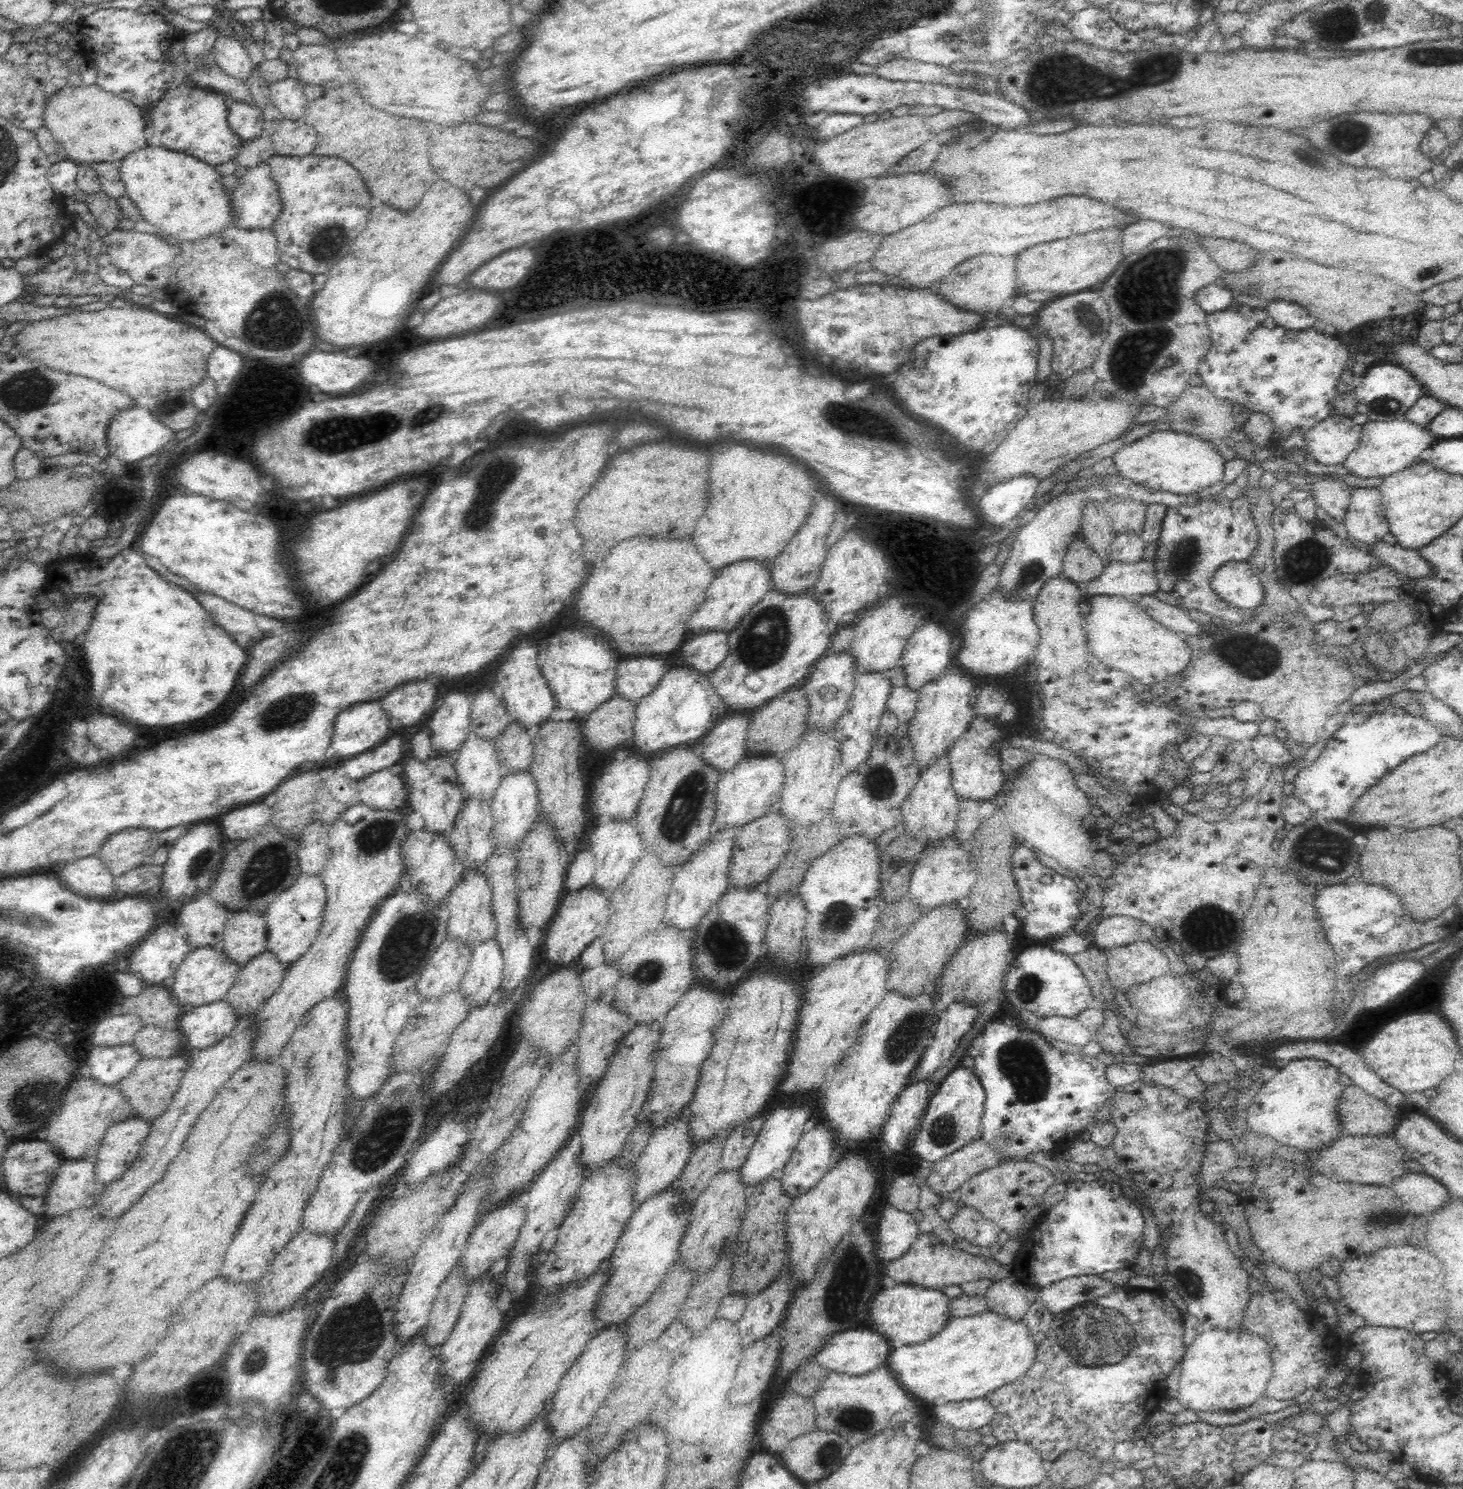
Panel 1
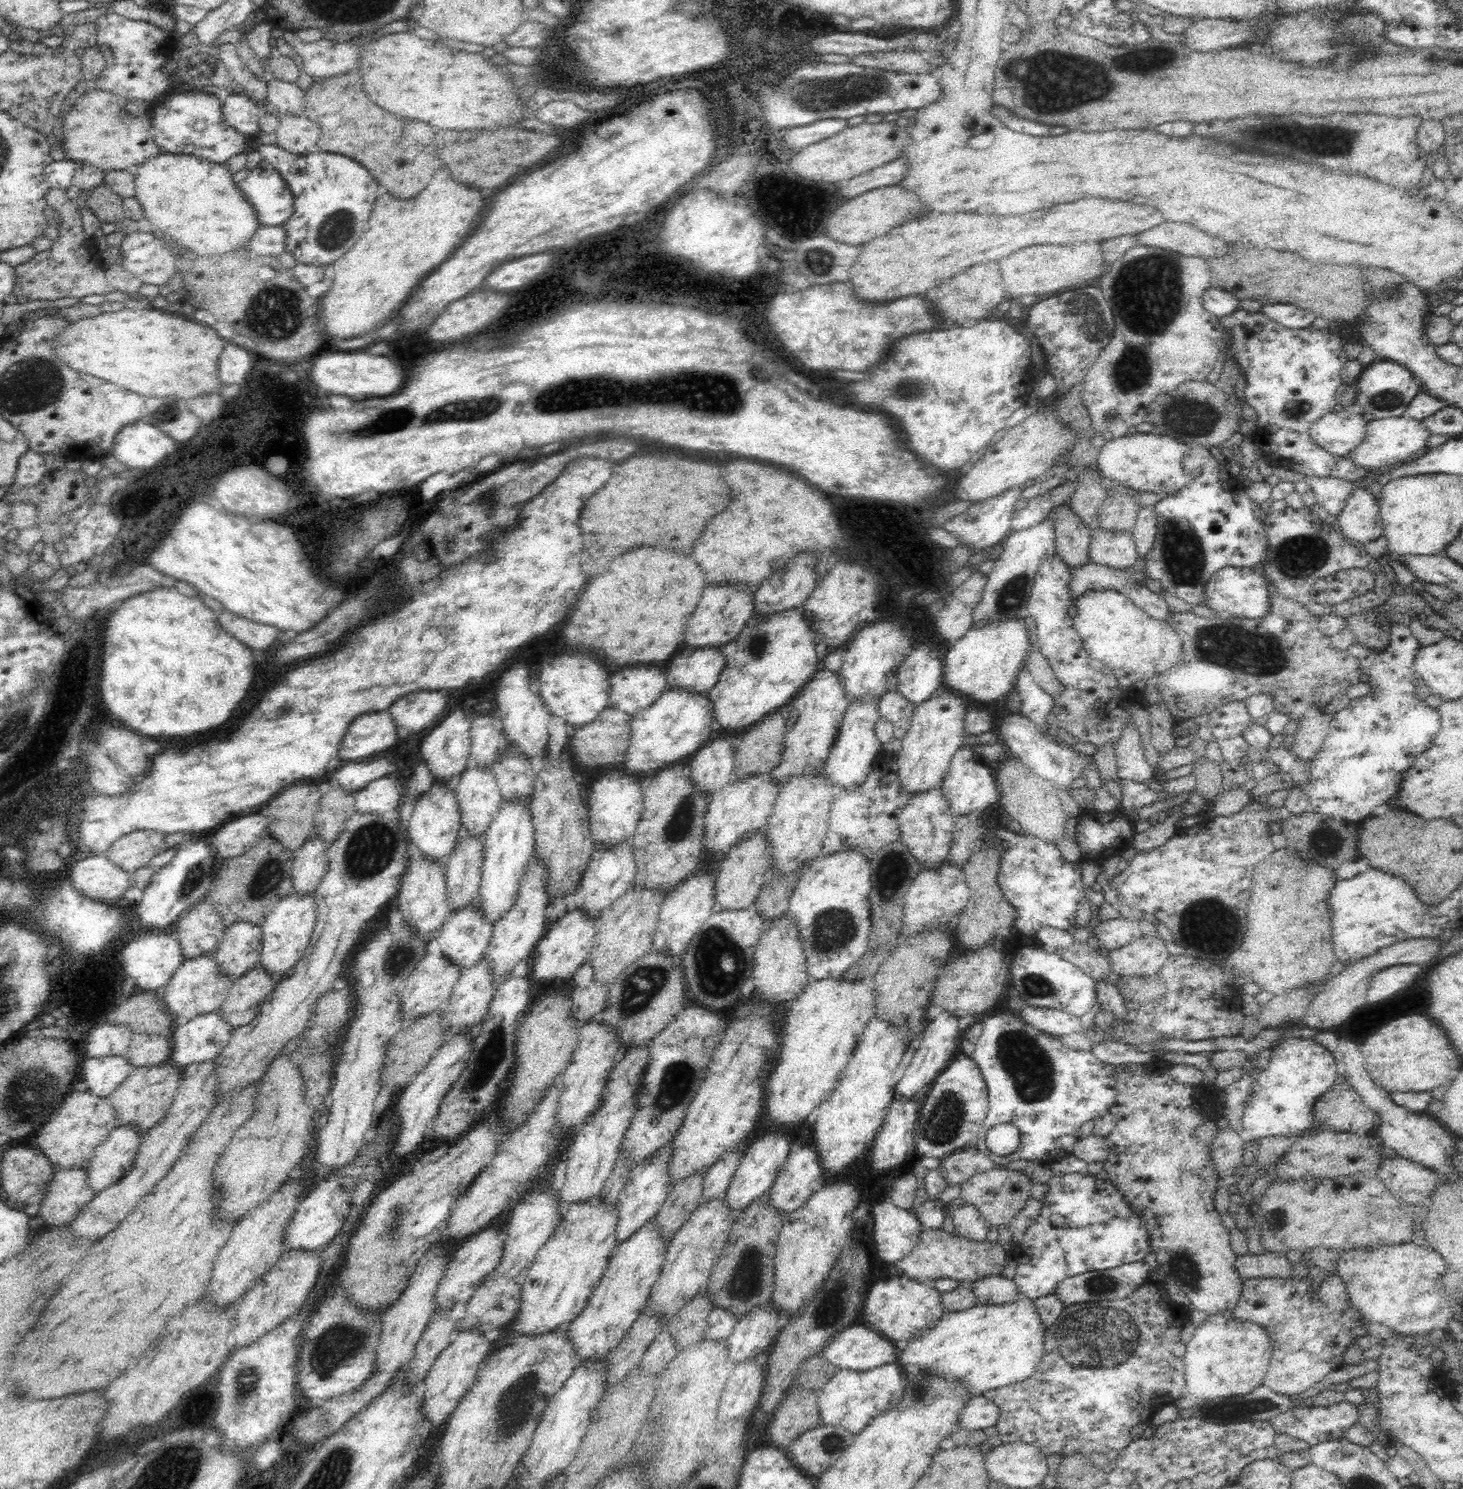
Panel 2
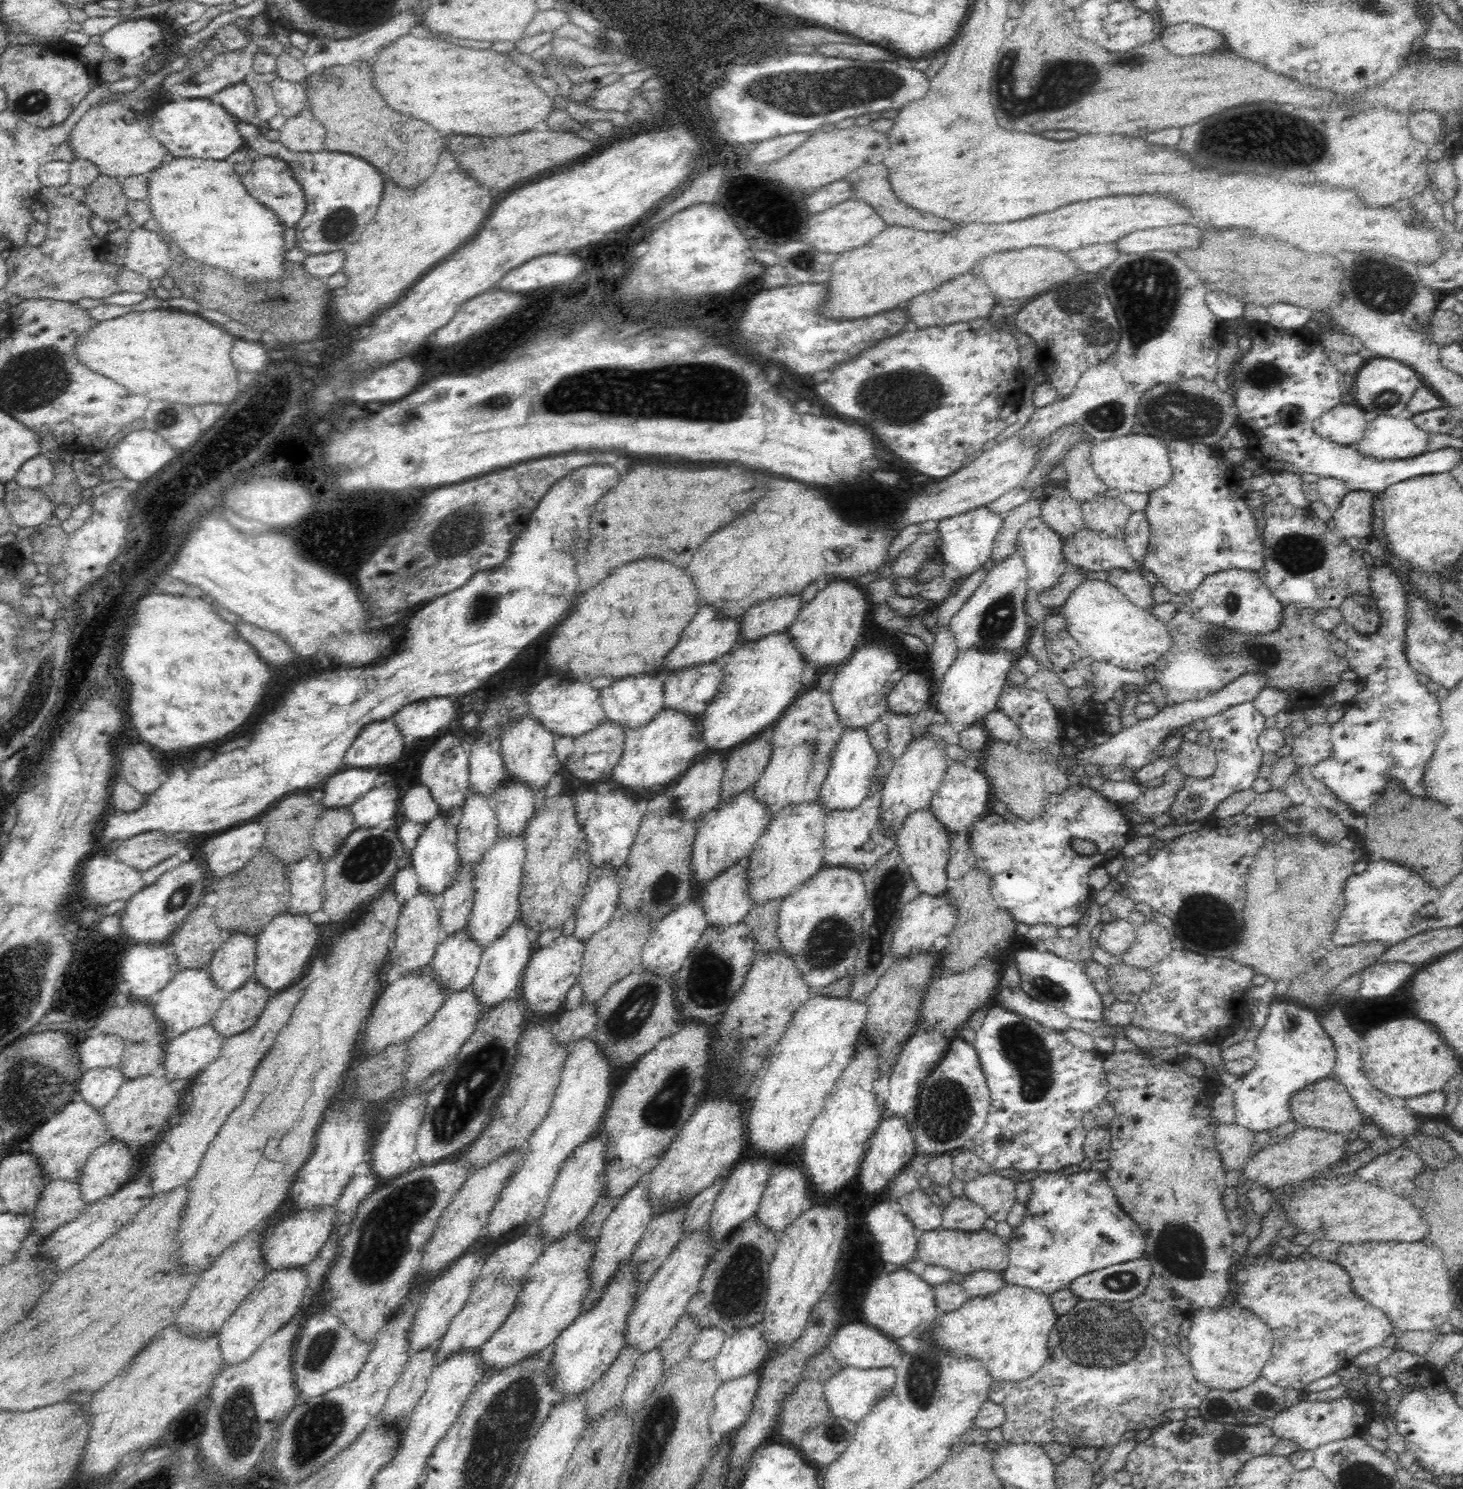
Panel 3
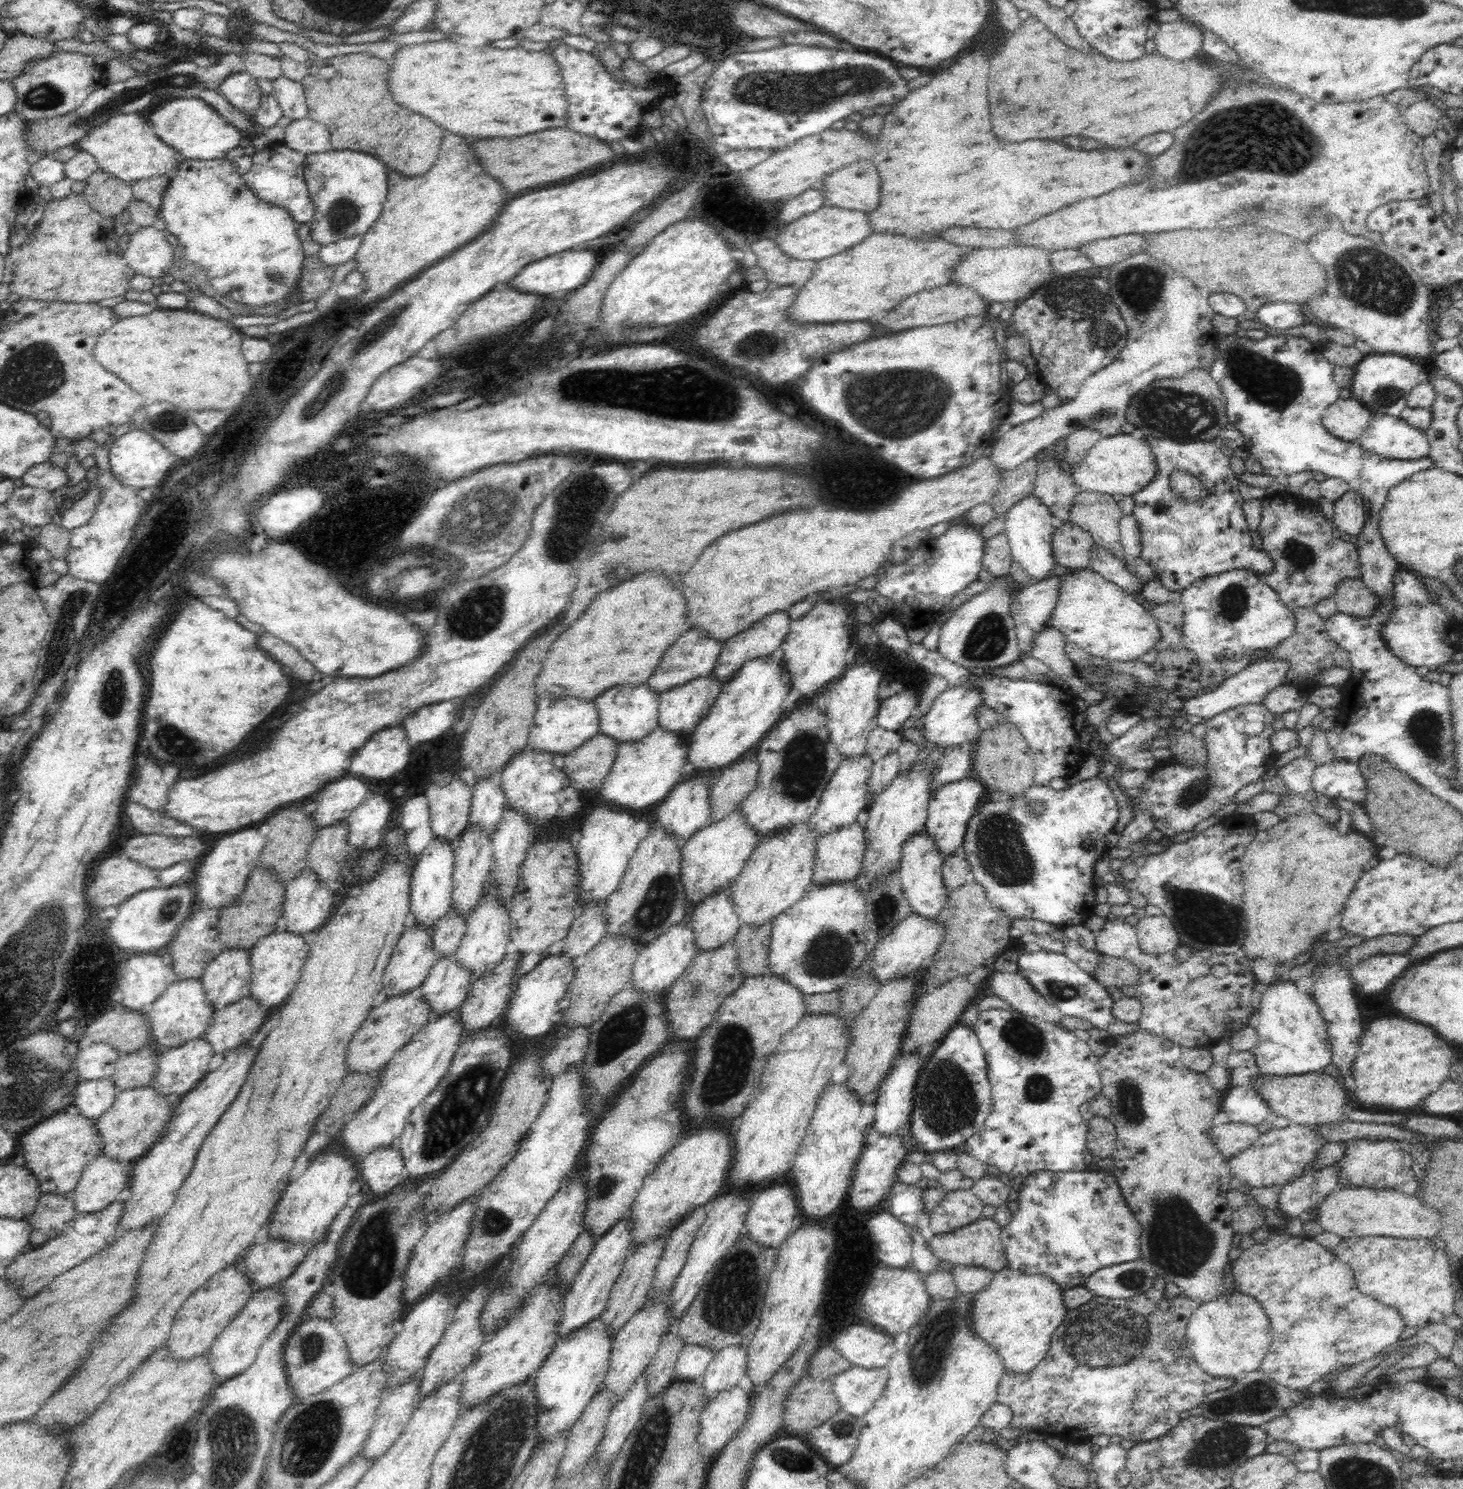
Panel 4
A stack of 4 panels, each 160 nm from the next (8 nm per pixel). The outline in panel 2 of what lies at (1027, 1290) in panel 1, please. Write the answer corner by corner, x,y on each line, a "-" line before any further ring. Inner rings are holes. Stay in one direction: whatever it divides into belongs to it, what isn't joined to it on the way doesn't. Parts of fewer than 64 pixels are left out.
1001,1275
975,1281
971,1291
980,1305
1003,1306
1017,1302
1022,1296
1016,1282

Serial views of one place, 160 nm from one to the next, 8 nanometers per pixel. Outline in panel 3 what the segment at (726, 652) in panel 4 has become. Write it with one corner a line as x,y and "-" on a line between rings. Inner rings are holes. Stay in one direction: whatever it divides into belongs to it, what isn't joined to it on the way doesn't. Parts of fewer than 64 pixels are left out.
799,594
760,600
741,616
741,641
755,641
767,634
788,630
803,603

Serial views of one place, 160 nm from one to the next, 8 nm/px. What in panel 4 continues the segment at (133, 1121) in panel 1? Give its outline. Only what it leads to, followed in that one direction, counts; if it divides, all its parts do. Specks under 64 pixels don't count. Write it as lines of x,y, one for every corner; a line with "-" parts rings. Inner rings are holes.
97,1154
82,1171
76,1188
69,1195
76,1213
90,1214
126,1195
132,1164

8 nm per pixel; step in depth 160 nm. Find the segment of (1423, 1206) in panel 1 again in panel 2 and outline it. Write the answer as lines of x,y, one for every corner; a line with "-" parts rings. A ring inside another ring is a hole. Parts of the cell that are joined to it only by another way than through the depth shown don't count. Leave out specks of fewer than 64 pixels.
1400,1156
1386,1158
1382,1164
1377,1164
1373,1176
1386,1183
1392,1194
1397,1196
1406,1192
1416,1192
1422,1196
1432,1194
1434,1188
1443,1183
1435,1171

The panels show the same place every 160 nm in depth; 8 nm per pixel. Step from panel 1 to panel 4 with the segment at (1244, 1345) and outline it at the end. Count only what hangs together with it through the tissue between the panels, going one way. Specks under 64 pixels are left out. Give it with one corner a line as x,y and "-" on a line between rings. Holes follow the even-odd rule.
1228,1288
1225,1294
1200,1305
1192,1314
1186,1342
1204,1372
1237,1380
1260,1368
1272,1343
1271,1321
1256,1299

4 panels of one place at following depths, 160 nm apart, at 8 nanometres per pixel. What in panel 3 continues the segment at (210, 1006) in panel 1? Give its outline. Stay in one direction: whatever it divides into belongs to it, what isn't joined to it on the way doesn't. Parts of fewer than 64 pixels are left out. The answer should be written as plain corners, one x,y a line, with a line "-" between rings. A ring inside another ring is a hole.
212,1023
184,1031
164,1043
165,1056
160,1072
169,1082
181,1078
191,1081
220,1056
224,1041

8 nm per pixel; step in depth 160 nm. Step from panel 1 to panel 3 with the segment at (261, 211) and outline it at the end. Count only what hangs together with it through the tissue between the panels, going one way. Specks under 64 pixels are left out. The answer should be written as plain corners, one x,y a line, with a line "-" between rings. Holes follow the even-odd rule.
260,154
252,162
251,169
241,174
241,181
246,190
262,206
276,215
280,224
293,227
302,218
305,211
305,193
302,190
301,183
293,177
293,172
289,169
285,160

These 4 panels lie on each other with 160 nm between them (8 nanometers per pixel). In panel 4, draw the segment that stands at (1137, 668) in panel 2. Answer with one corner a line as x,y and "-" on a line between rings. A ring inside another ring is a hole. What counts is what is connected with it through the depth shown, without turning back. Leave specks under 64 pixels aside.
1092,568
1076,569
1060,576
1058,602
1048,625
1058,628
1066,641
1076,643
1089,655
1106,660
1130,662
1155,648
1160,629
1152,615
1133,595
1126,594

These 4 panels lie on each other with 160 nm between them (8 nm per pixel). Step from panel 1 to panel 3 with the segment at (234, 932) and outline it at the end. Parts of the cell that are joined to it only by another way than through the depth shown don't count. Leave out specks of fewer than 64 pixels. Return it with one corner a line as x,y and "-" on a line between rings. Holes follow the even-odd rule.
231,934
208,963
210,979
230,994
255,974
256,937

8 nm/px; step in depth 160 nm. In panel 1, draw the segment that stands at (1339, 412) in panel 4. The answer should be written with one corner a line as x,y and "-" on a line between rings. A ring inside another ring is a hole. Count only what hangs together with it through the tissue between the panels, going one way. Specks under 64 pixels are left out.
1331,414
1305,432
1305,446
1322,465
1338,465
1357,448
1363,431
1357,417

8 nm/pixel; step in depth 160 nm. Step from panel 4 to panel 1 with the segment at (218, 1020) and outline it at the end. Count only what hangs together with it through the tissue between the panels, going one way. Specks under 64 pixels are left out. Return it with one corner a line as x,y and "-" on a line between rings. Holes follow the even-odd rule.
266,949
252,958
247,965
239,969
236,982
225,994
224,998
236,1009
236,1015
254,1016
262,1007
264,1001
268,1000
280,988
287,969
288,966
286,964
280,962
280,959
276,958
274,953

